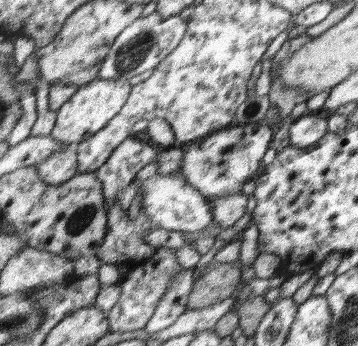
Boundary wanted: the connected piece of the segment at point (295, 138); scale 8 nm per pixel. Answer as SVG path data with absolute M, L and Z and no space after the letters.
M306 112L303 116L294 118L289 128L289 145L297 148L310 149L325 133L327 120L317 112Z

